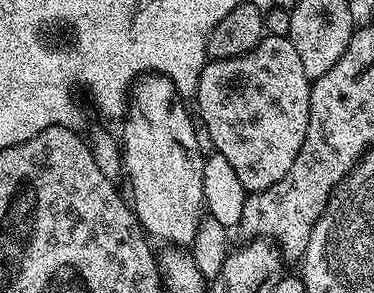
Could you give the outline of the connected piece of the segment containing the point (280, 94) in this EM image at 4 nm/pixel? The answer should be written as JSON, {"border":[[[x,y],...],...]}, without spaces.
{"border":[[[266,34],[251,53],[206,62],[195,96],[199,109],[197,115],[200,122],[207,125],[214,150],[227,158],[246,192],[271,189],[271,185],[278,183],[287,173],[287,169],[295,165],[295,157],[299,157],[299,149],[307,137],[310,86],[311,80],[307,73],[303,73],[299,52],[295,50],[295,45],[288,35],[275,37]]]}

